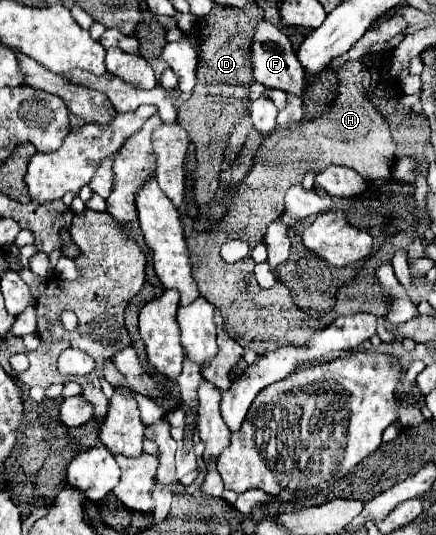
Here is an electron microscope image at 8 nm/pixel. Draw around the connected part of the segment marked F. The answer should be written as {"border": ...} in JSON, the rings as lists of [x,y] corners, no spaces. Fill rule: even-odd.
{"border":[[[260,19],[256,29],[254,29],[250,63],[254,67],[254,81],[258,81],[266,87],[272,87],[272,89],[282,89],[282,91],[302,95],[302,91],[306,87],[306,73],[302,71],[302,65],[298,63],[296,51],[292,49],[292,43],[286,37],[286,33],[280,31],[276,25],[272,25],[266,19]]]}

